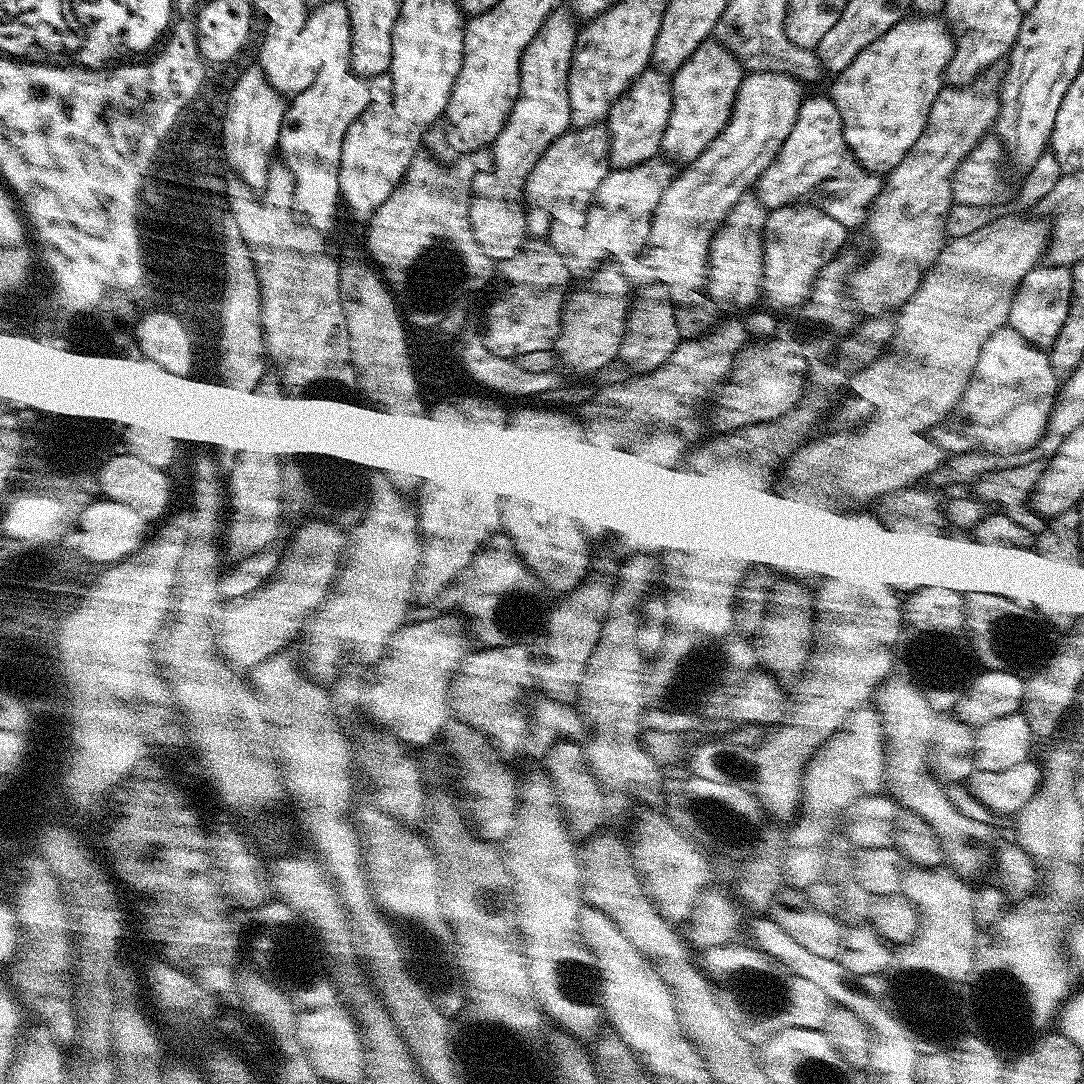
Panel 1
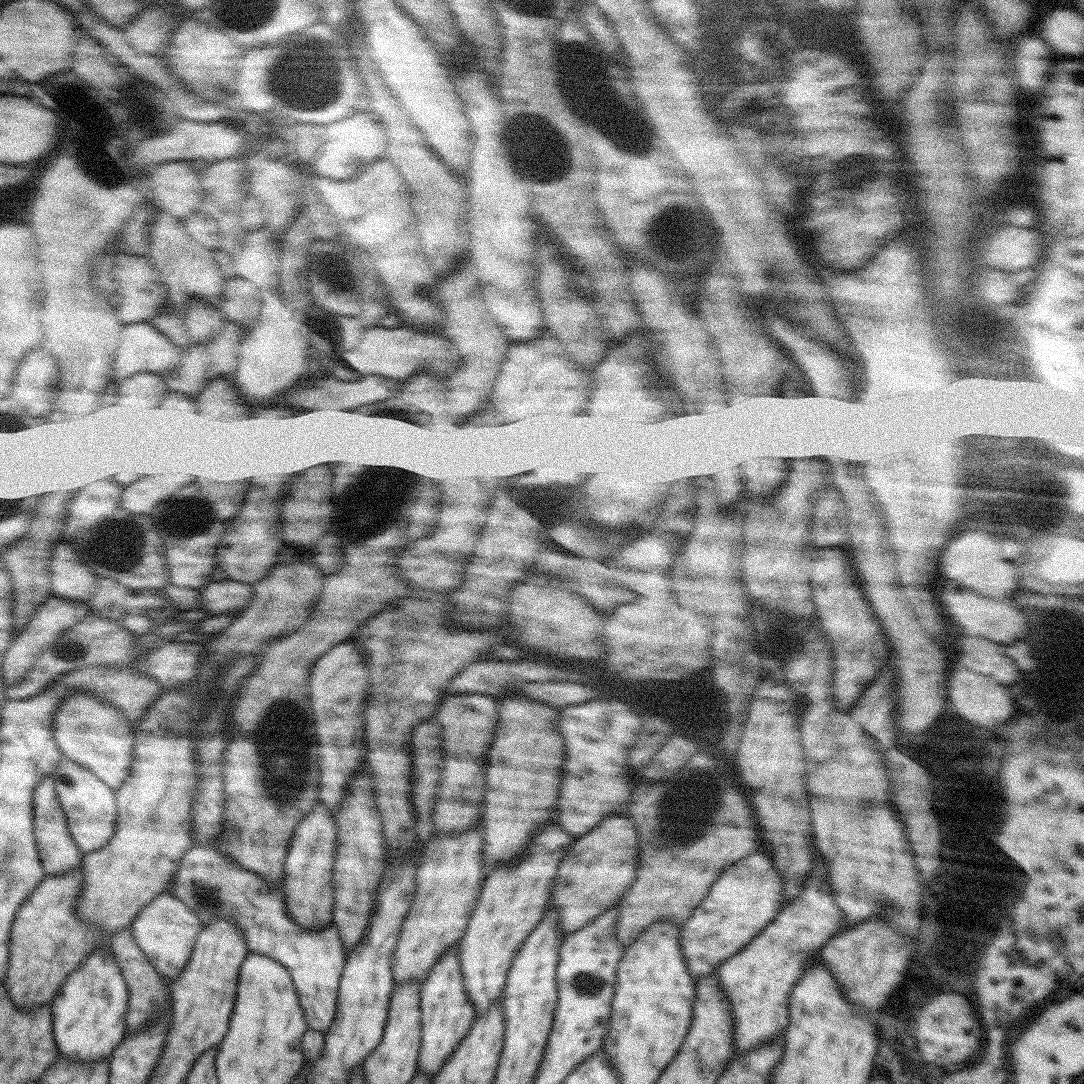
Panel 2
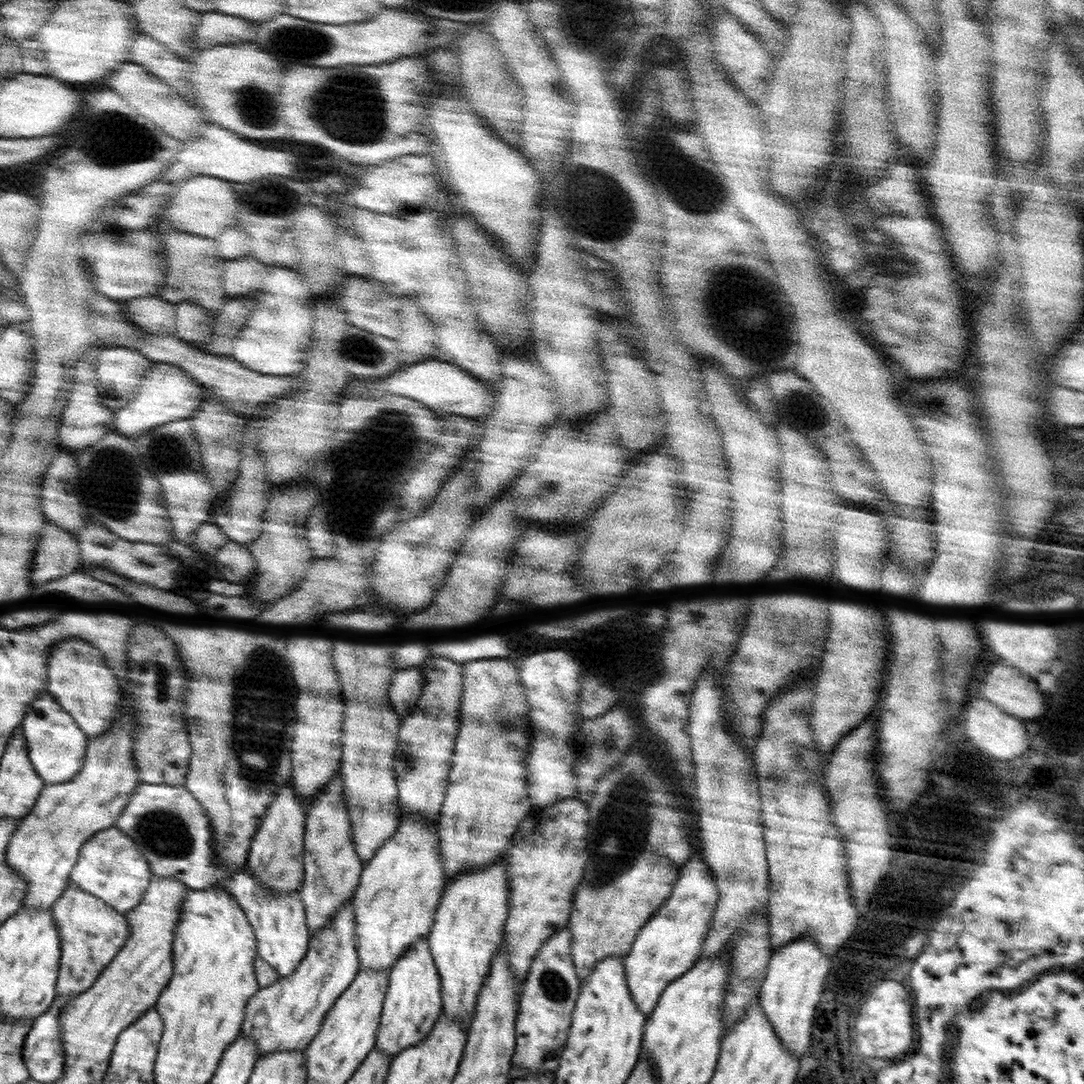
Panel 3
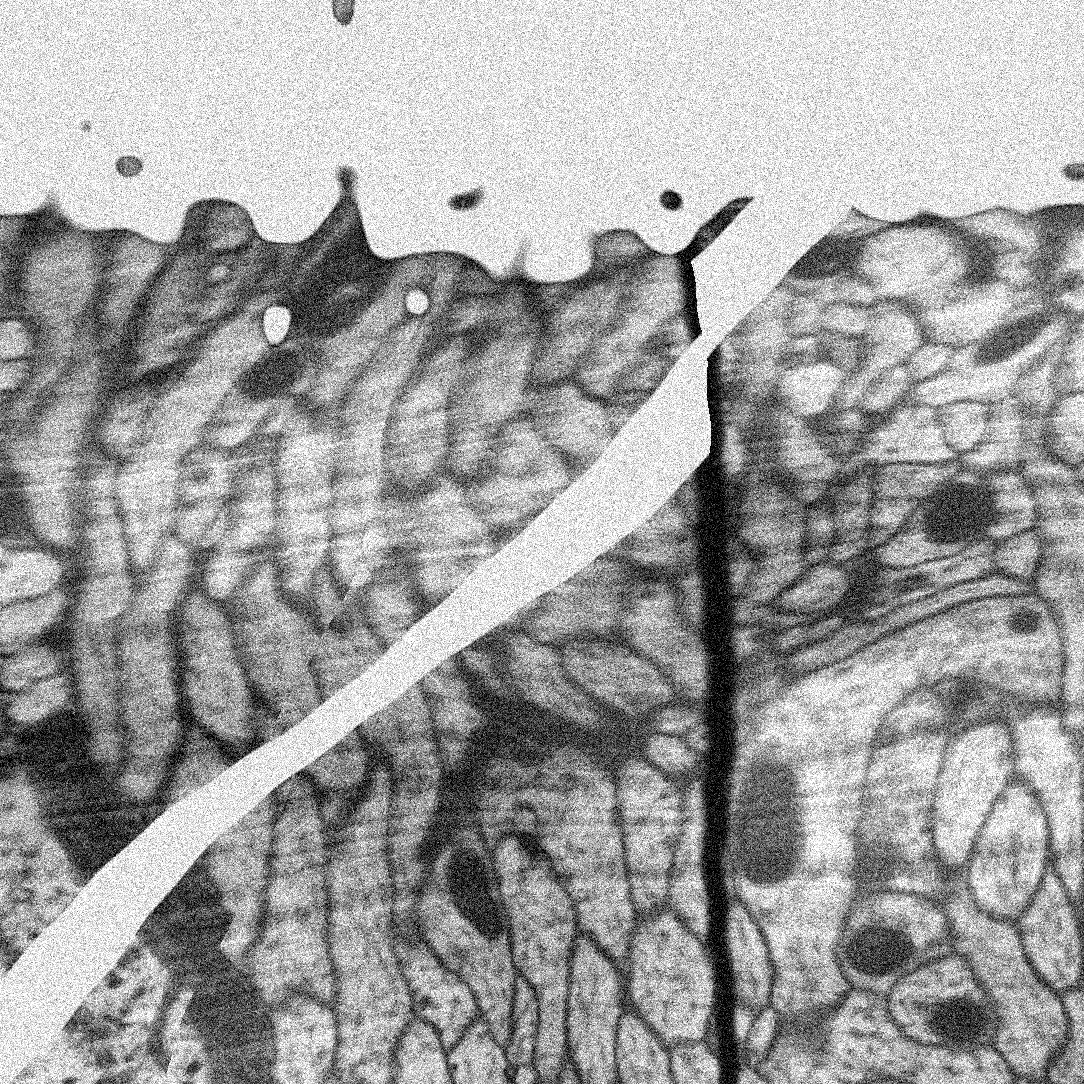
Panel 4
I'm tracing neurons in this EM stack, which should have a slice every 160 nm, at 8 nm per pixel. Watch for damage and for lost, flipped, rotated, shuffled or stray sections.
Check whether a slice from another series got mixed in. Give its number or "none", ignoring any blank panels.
none

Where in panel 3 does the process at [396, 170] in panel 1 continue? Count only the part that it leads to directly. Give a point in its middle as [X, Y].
[669, 945]

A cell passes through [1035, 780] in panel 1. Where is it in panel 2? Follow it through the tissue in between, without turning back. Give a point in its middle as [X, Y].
[143, 348]

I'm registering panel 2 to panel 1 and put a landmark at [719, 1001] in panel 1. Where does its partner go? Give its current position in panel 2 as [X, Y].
[338, 65]

